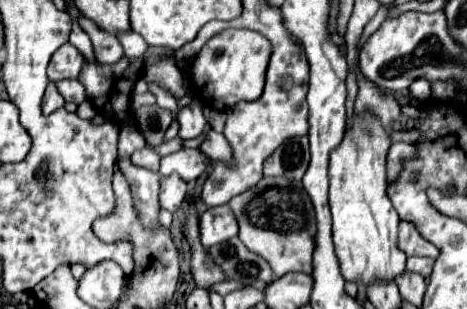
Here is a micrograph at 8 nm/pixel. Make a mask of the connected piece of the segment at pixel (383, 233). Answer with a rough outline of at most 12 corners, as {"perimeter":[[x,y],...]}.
{"perimeter":[[356,119],[330,155],[346,281],[406,269],[386,195],[388,135]]}

